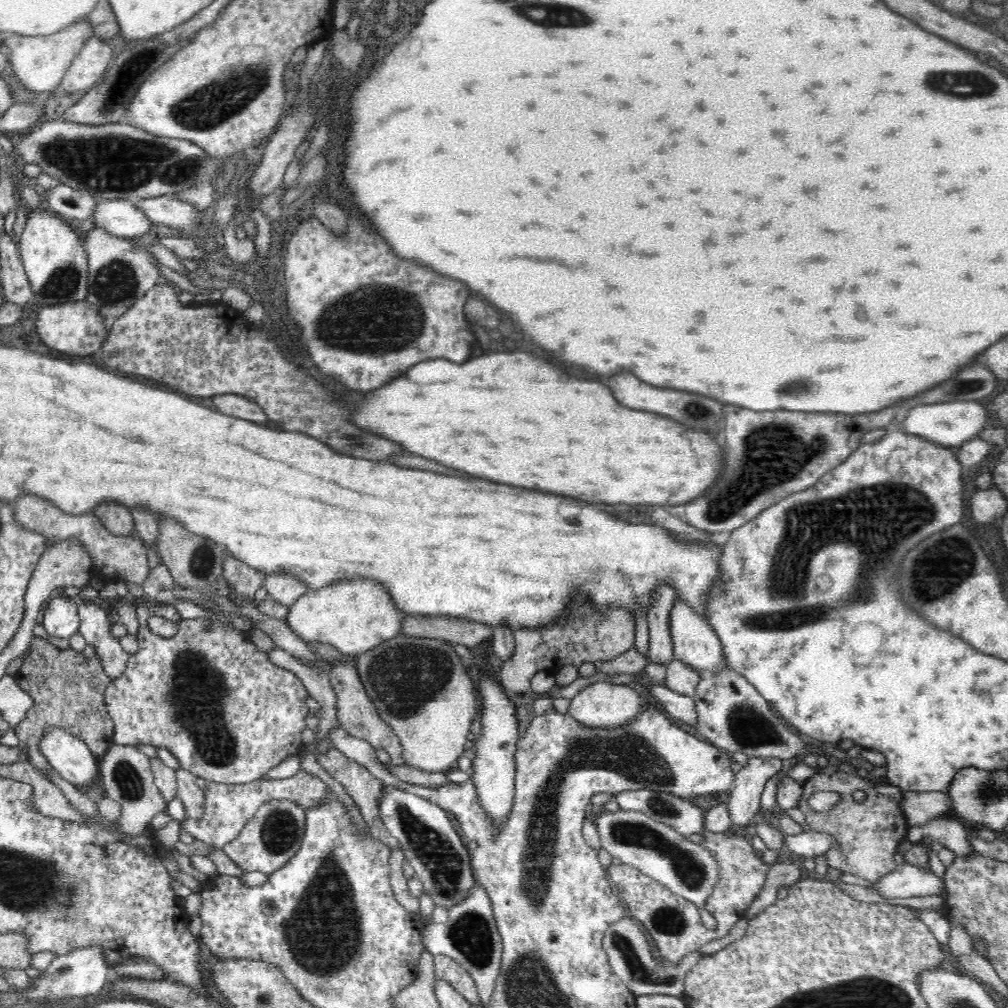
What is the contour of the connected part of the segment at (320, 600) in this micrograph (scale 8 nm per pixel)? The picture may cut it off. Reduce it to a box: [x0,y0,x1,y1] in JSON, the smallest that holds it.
[285,578,407,656]

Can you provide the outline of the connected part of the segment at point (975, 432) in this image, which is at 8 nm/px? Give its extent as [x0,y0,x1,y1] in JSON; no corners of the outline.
[901,400,988,449]

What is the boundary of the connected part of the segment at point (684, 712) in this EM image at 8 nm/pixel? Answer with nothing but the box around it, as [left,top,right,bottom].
[649,685,696,726]

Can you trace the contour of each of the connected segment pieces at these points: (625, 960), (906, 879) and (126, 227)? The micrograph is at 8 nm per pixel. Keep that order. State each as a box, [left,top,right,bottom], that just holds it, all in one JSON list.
[[603,917,698,997],[871,863,944,898],[92,199,156,239]]

